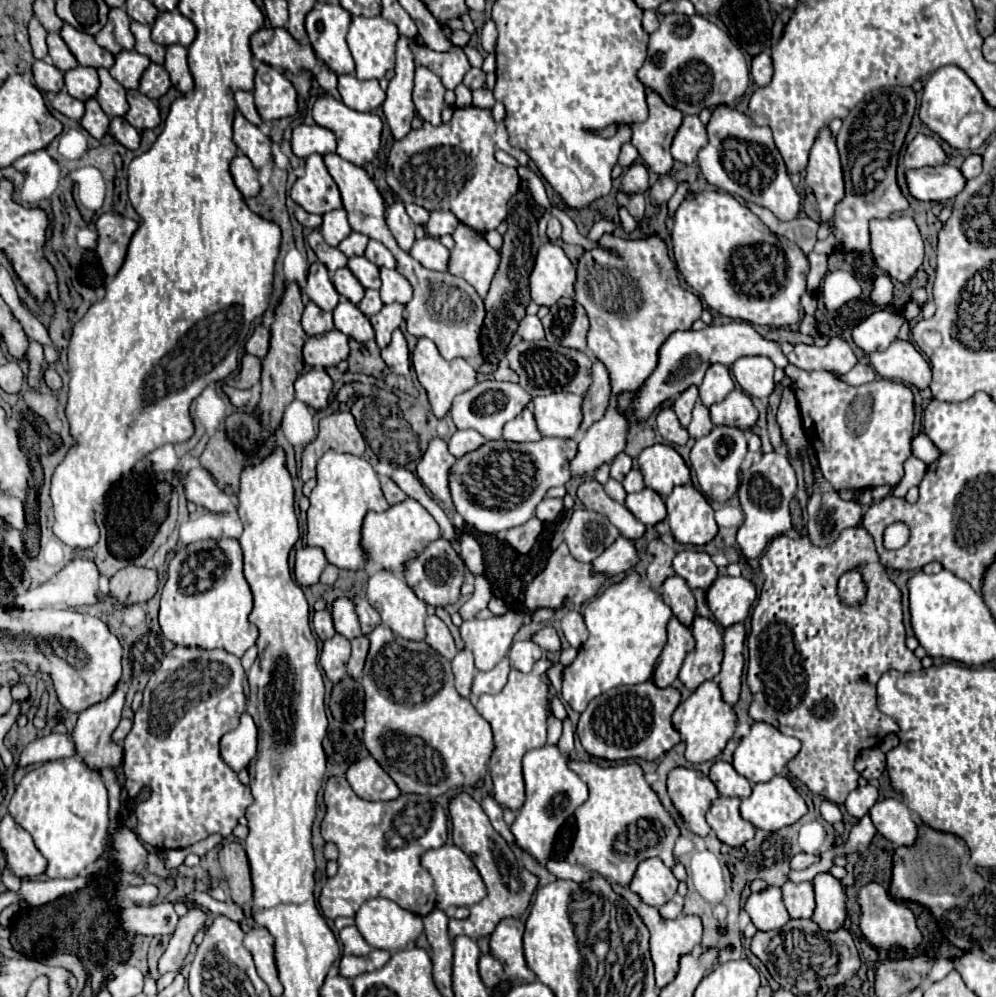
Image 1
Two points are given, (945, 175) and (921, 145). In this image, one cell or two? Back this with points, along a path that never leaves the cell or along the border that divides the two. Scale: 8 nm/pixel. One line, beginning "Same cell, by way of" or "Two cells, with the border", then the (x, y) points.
Two cells, with the border (907, 170), (917, 170), (925, 167), (941, 166), (946, 162)

